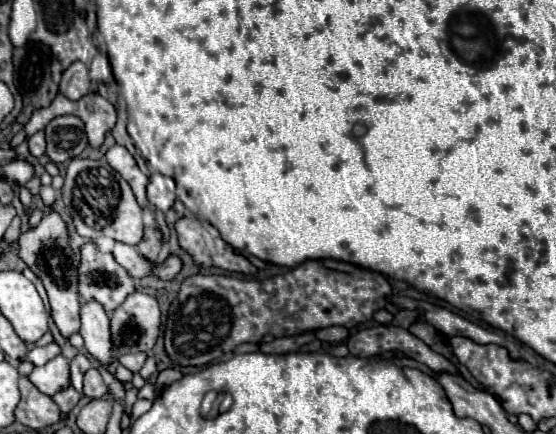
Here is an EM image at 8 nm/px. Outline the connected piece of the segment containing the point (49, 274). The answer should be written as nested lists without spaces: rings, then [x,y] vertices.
[[[50,211],[44,215],[40,225],[36,229],[28,229],[26,233],[20,235],[20,257],[22,261],[44,281],[48,299],[50,299],[50,309],[52,309],[52,319],[64,339],[70,335],[78,333],[80,329],[80,301],[76,295],[76,269],[78,269],[78,255],[70,249],[68,245],[68,229],[64,221],[60,219],[58,213]]]

